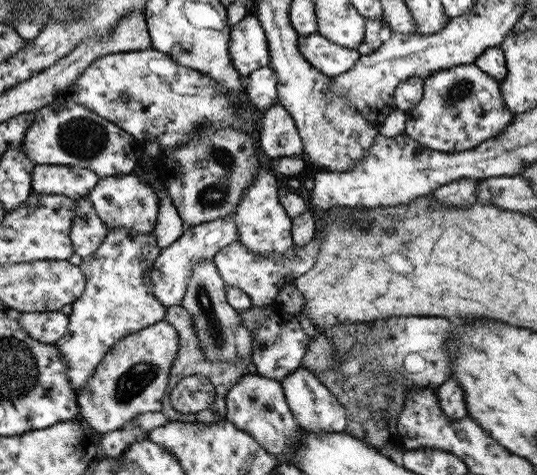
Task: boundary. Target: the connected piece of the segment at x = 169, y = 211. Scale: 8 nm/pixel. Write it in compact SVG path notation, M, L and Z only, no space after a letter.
M164 189L159 190L159 219L153 234L158 240L159 248L172 245L184 232L184 223L177 212L174 200Z

